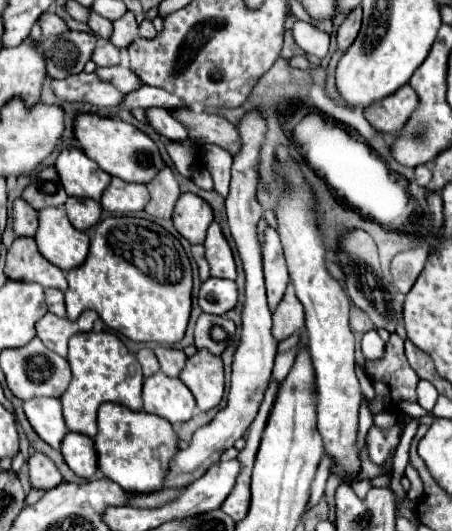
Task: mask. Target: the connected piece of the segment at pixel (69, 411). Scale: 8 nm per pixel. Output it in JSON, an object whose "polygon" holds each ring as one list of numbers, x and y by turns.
{"polygon":[[87,332,75,334,69,340,69,356,67,356,73,372,73,380,65,394,63,402,63,418,71,432,81,432,85,436,97,434,97,408,103,402,127,404,131,410,141,410,141,384,143,372,137,358,125,348,125,344,111,332]]}

